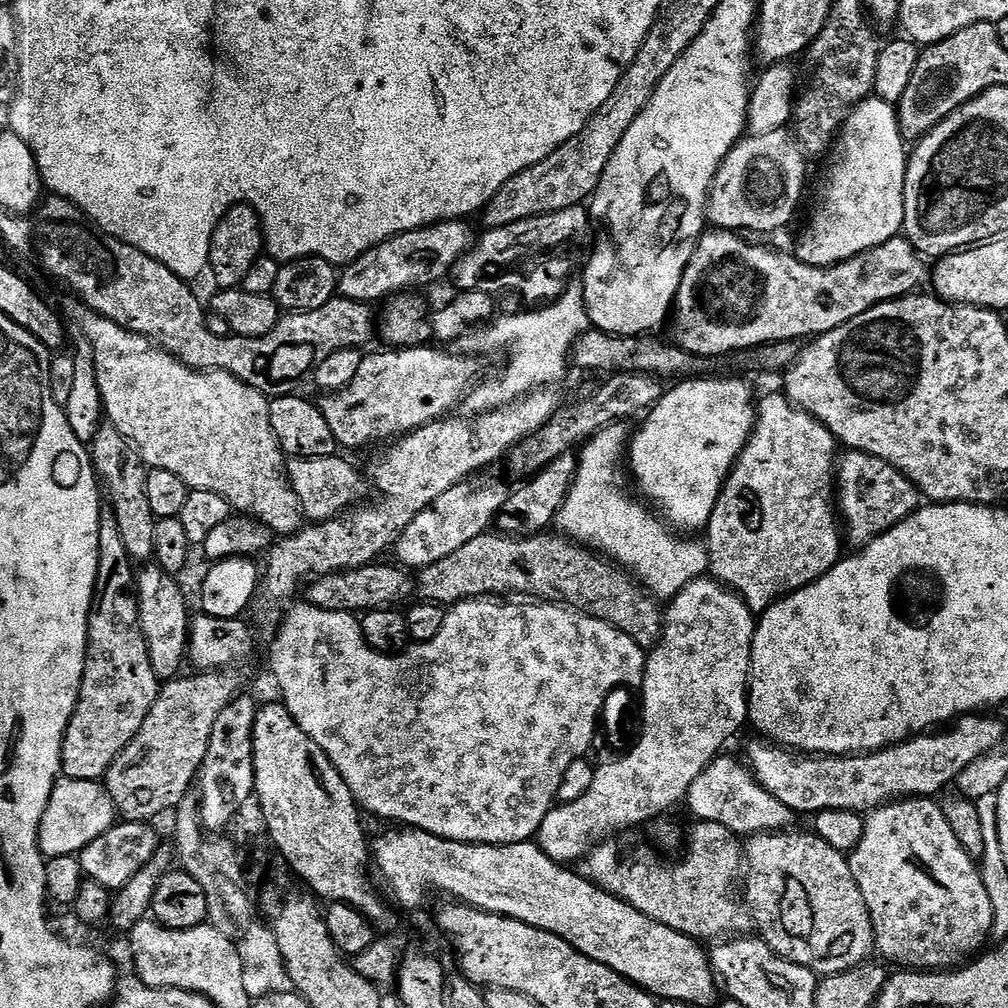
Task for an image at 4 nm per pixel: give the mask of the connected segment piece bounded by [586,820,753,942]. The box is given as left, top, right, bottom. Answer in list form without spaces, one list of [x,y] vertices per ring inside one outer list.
[[[702,820],[693,825],[692,832],[690,828],[686,836],[688,853],[673,864],[663,864],[656,856],[640,856],[633,864],[628,864],[618,845],[601,842],[595,845],[586,857],[586,876],[602,890],[634,906],[634,910],[642,910],[646,918],[662,922],[662,926],[670,926],[670,930],[678,930],[694,940],[709,942],[708,940],[728,938],[733,934],[747,933],[744,931],[753,927],[752,918],[748,915],[745,905],[737,897],[737,901],[732,897],[732,871],[735,870],[736,863],[741,863],[742,860],[741,837],[718,822]]]

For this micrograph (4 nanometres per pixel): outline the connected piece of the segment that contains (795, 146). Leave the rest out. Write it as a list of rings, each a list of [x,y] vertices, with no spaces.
[[[787,127],[779,128],[773,132],[767,132],[761,136],[749,135],[747,138],[741,138],[730,150],[728,157],[721,162],[720,169],[716,171],[716,177],[712,179],[712,190],[708,194],[708,207],[706,209],[706,220],[713,229],[727,230],[737,234],[752,234],[748,232],[772,232],[775,228],[784,228],[792,220],[792,215],[796,212],[796,207],[800,204],[800,199],[804,196],[804,155],[805,149],[799,140]]]

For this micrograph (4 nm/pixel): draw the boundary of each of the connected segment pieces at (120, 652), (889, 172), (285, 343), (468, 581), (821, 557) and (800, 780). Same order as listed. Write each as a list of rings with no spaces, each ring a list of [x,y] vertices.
[[[111,507],[100,510],[100,529],[98,530],[98,578],[96,594],[92,598],[92,613],[88,619],[88,657],[84,663],[84,677],[80,683],[80,693],[74,714],[68,723],[68,729],[62,742],[60,766],[63,775],[72,780],[103,781],[110,770],[114,758],[126,750],[126,746],[142,730],[150,706],[154,706],[156,696],[161,690],[161,681],[156,679],[154,666],[150,666],[150,654],[140,629],[140,607],[136,597],[137,569],[131,554],[122,543],[122,533],[114,518]]]
[[[875,96],[857,103],[837,132],[827,156],[816,188],[810,220],[794,248],[794,254],[800,261],[816,268],[841,264],[858,253],[895,239],[903,231],[908,148],[901,134],[895,105],[882,102]]]
[[[49,195],[43,201],[42,209],[44,208],[44,224],[48,227],[48,236],[52,240],[56,240],[60,236],[60,248],[55,248],[54,245],[48,244],[44,248],[44,268],[57,280],[60,284],[65,284],[82,301],[91,312],[97,312],[99,316],[105,316],[107,320],[114,321],[118,326],[122,326],[126,330],[130,330],[139,336],[147,336],[153,344],[162,346],[164,351],[169,352],[172,356],[177,357],[183,364],[188,364],[192,368],[201,370],[215,370],[217,372],[229,372],[234,378],[241,380],[243,384],[248,384],[251,388],[257,388],[258,391],[265,394],[280,394],[285,391],[287,384],[292,384],[295,380],[300,380],[304,375],[311,373],[316,365],[328,355],[329,352],[337,352],[342,348],[354,348],[357,350],[363,349],[363,344],[367,342],[371,336],[374,336],[374,312],[367,304],[358,302],[357,300],[345,300],[343,298],[334,298],[330,302],[326,302],[326,306],[318,306],[318,310],[310,310],[309,312],[293,312],[291,314],[281,315],[280,321],[274,326],[274,330],[270,330],[270,334],[259,336],[258,338],[246,338],[231,334],[224,337],[215,337],[214,334],[207,329],[205,320],[205,309],[200,309],[200,300],[191,292],[189,285],[181,280],[179,276],[175,276],[169,268],[162,266],[162,262],[158,262],[154,258],[150,258],[150,254],[142,254],[142,250],[138,250],[134,246],[130,246],[126,242],[122,242],[118,238],[114,238],[110,234],[106,234],[98,225],[86,215],[80,208],[76,208],[69,200],[63,200],[61,196]]]
[[[495,530],[483,532],[478,538],[470,538],[466,546],[454,550],[454,554],[446,554],[446,558],[439,562],[419,569],[414,576],[414,592],[416,588],[420,595],[417,597],[421,601],[445,606],[481,598],[535,598],[540,602],[562,604],[622,630],[630,638],[634,638],[634,642],[638,642],[642,649],[655,648],[660,641],[660,635],[664,633],[664,617],[661,605],[647,587],[607,556],[585,548],[583,544],[569,540],[563,534],[551,534],[548,530],[535,536],[506,536]]]
[[[783,391],[759,397],[752,436],[724,482],[706,529],[711,575],[724,587],[737,592],[753,614],[766,611],[791,592],[812,584],[842,559],[842,524],[834,503],[836,448],[838,441],[831,430],[793,404]]]
[[[964,714],[949,728],[952,728],[949,732],[921,734],[902,744],[889,744],[876,752],[850,756],[803,756],[795,750],[756,738],[748,748],[747,763],[756,781],[797,814],[826,810],[854,810],[864,814],[894,800],[932,798],[937,795],[935,792],[943,793],[943,788],[957,780],[974,758],[982,758],[982,754],[999,748],[1006,740],[1003,722],[995,720],[992,714]]]

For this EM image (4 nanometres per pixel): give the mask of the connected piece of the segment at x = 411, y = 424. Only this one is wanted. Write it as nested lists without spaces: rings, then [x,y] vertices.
[[[417,346],[415,348],[397,348],[365,355],[358,366],[358,372],[345,388],[337,392],[321,395],[318,407],[326,418],[334,434],[337,445],[344,448],[360,448],[371,440],[384,440],[387,436],[399,437],[412,432],[423,424],[430,424],[449,415],[456,403],[465,399],[466,393],[473,387],[476,376],[476,364],[468,356],[455,356],[452,352],[443,352],[440,348]]]

